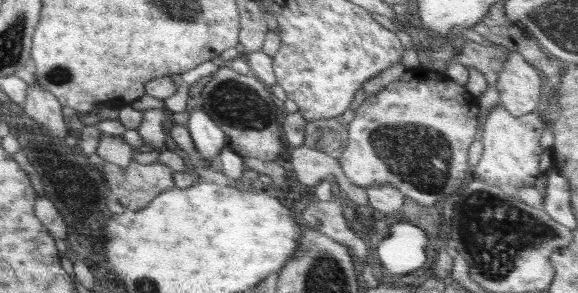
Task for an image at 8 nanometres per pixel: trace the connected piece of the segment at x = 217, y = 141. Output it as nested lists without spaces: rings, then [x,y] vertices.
[[[201,107],[190,112],[186,127],[191,134],[195,148],[206,160],[213,160],[219,156],[225,147],[226,137],[222,129]]]

